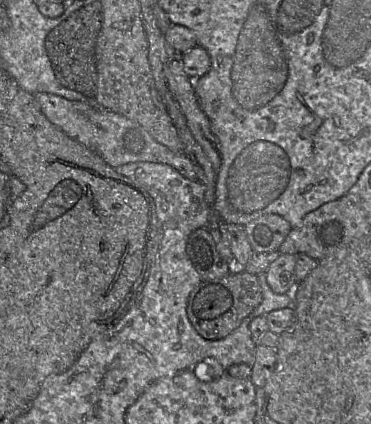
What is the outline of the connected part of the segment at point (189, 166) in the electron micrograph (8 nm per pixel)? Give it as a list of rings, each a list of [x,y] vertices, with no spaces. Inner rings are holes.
[[[37,93],[35,97],[46,118],[70,138],[98,154],[113,168],[134,162],[166,164],[192,181],[204,181],[204,171],[185,153],[174,152],[157,142],[137,122],[105,108],[93,108],[92,112],[80,113],[73,109],[72,101],[49,93]]]

